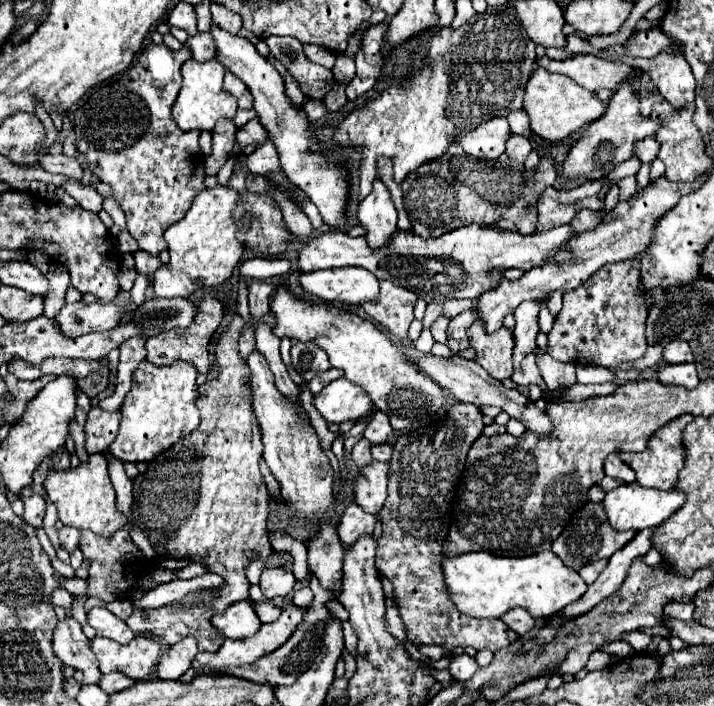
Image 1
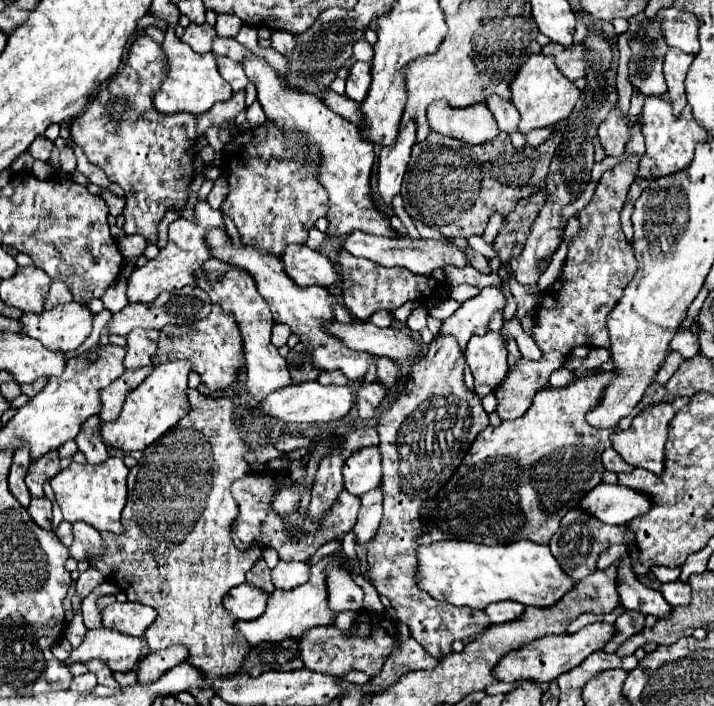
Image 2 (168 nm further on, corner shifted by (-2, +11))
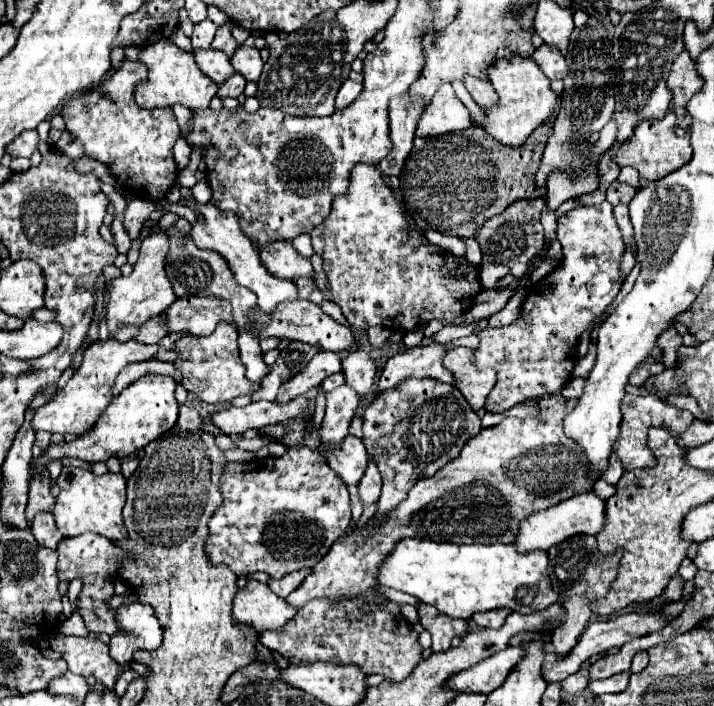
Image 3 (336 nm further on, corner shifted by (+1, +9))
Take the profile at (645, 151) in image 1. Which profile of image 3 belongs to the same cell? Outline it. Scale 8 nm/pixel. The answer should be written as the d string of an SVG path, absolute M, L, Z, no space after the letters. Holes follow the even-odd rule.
M608 201L594 207L576 207L562 215L556 237L562 243L564 261L530 287L518 319L508 327L486 327L478 333L480 345L472 353L472 363L476 363L476 369L492 367L496 371L496 385L486 399L486 411L490 413L504 413L528 399L560 393L572 379L580 335L596 317L604 315L622 287L620 257L624 255L624 241Z

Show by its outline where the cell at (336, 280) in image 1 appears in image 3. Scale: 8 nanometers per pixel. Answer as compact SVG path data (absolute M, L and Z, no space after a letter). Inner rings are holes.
M276 241L268 243L268 247L260 249L260 261L268 267L270 275L278 279L296 279L296 277L310 277L312 263L302 257L290 241Z

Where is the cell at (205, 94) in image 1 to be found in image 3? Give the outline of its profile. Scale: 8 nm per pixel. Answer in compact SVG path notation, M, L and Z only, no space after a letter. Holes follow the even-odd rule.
M170 39L158 41L154 45L144 47L138 53L138 61L148 69L146 79L142 79L134 89L134 101L144 109L156 109L156 107L172 107L176 103L188 107L188 109L206 109L210 105L210 99L216 95L218 85L208 79L200 67L194 61L194 55L188 51L178 49Z

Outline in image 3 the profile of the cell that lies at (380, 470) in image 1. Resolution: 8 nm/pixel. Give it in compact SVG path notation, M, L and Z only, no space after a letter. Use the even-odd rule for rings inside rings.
M346 435L344 443L340 443L340 451L332 451L332 455L328 455L328 465L344 479L346 485L356 485L368 465L368 453L362 439Z

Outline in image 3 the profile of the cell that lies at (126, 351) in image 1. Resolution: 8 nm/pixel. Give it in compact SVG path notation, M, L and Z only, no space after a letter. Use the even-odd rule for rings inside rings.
M162 313L156 319L148 319L148 323L144 323L140 327L140 331L138 331L138 335L134 339L138 343L152 345L152 343L158 343L164 335L168 335L168 327L166 327L166 319L164 319L164 313Z

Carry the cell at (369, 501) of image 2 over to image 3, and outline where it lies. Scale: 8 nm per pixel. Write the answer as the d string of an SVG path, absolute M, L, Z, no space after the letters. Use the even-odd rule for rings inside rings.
M368 455L368 467L364 477L358 483L358 491L360 491L360 499L364 505L372 505L376 503L376 499L380 497L380 489L382 489L382 477L380 471L376 471L376 463L372 463L372 455Z

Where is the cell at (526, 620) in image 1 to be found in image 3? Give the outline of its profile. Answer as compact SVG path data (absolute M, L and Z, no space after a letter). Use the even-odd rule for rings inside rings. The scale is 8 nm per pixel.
M492 609L492 611L484 611L484 613L476 613L472 615L472 621L478 625L478 627L500 627L504 625L504 619L510 615L512 611L508 609Z

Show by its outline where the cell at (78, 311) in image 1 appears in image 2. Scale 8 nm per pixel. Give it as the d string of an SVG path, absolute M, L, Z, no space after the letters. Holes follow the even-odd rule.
M71 301L41 313L23 313L21 323L27 329L27 335L39 339L45 347L53 351L73 351L89 337L93 317L95 315L87 305Z

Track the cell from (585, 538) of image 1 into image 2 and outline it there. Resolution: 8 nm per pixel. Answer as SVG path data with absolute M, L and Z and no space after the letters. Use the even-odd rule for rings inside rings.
M571 509L571 513L563 517L557 533L551 537L549 547L559 565L563 567L563 571L571 575L575 581L579 581L595 571L595 563L601 551L605 551L613 543L629 543L629 541L633 541L633 533L625 525L607 525L591 517L585 509Z

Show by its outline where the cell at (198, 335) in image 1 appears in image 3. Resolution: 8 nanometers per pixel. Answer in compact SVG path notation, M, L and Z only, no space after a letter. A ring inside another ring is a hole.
M220 323L216 331L208 337L184 337L176 341L178 359L174 359L174 365L182 371L184 379L182 385L186 391L194 393L206 403L224 403L232 401L234 397L240 395L252 395L256 389L256 383L248 383L246 379L246 367L240 361L240 351L238 351L238 333L232 325Z

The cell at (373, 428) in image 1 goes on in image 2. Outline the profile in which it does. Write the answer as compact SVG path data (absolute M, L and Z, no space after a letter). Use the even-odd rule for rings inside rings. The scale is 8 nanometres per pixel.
M361 383L357 387L357 411L363 421L369 421L377 415L379 405L383 403L387 389L381 383Z

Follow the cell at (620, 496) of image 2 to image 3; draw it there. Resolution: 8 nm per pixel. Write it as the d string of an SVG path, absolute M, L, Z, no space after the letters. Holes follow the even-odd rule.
M586 491L572 499L566 499L564 503L558 503L556 507L550 507L548 511L532 513L528 519L524 519L520 523L514 547L518 551L536 551L536 549L548 551L552 545L562 543L572 535L596 535L602 527L604 527L604 501L596 497L594 491Z

